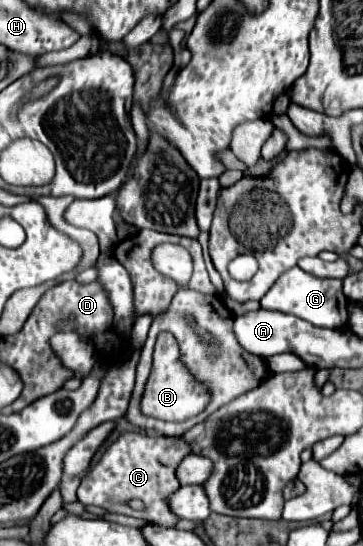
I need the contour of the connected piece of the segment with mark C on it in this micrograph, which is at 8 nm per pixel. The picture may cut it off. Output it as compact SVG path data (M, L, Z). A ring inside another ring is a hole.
M125 431L107 447L99 463L81 479L77 499L83 505L97 505L107 513L145 519L147 523L161 527L175 527L179 519L169 507L169 497L181 487L175 471L189 453L191 447L183 437L149 437L137 431ZM129 499L141 499L145 507L141 511L131 509L125 505Z

